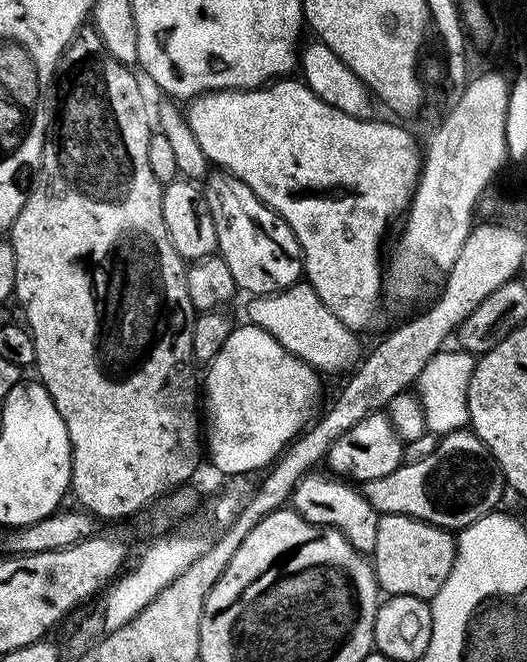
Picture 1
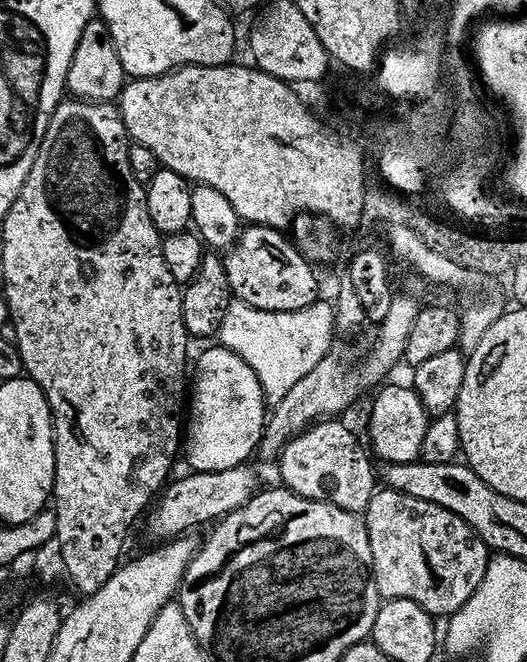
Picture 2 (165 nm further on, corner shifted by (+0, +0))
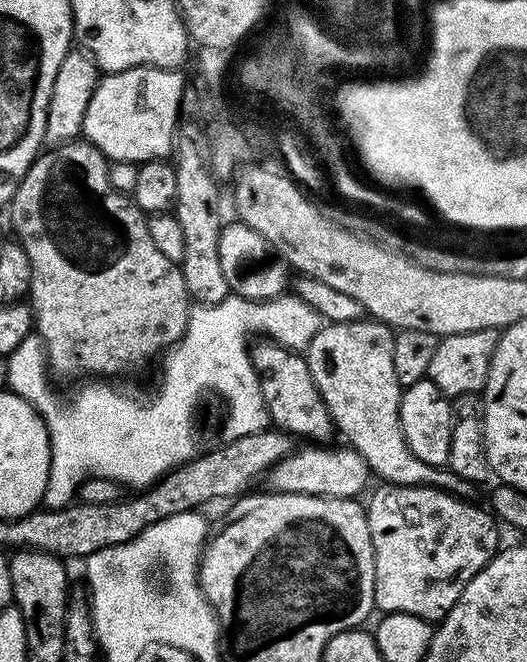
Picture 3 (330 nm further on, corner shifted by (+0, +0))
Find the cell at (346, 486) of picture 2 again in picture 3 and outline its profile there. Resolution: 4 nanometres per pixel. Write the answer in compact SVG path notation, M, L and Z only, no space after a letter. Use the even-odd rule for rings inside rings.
M271 338L257 339L257 344L253 343L250 348L252 365L256 371L256 377L260 380L260 393L264 399L264 405L268 407L269 421L281 432L291 434L293 437L305 436L308 442L328 442L331 436L334 436L334 425L330 414L326 410L326 402L322 402L322 394L312 381L310 366L307 359L299 351L291 348L285 348L283 344L277 344Z

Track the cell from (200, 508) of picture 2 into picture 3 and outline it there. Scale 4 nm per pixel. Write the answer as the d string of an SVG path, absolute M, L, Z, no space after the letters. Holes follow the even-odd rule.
M332 446L297 447L286 458L282 458L266 473L267 491L286 494L306 494L307 496L325 496L335 500L351 500L359 497L360 491L370 481L366 462L353 448L328 448Z

